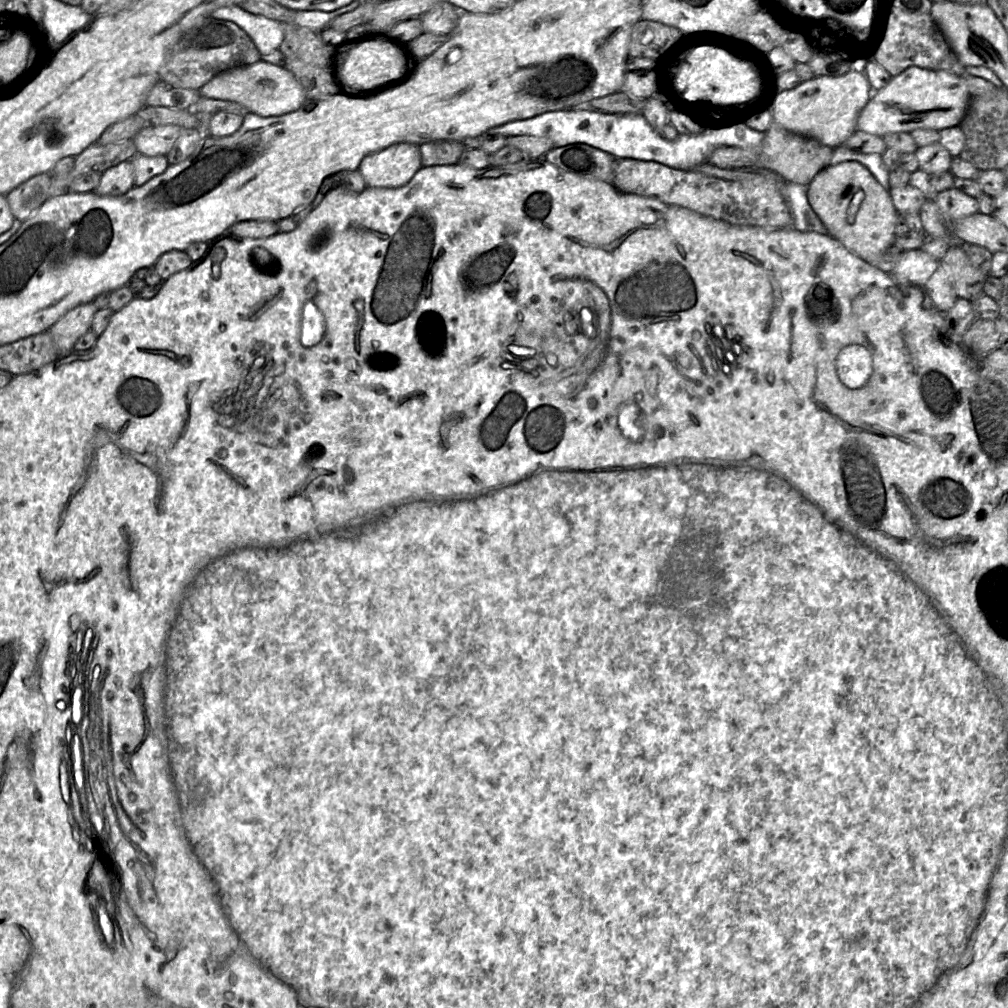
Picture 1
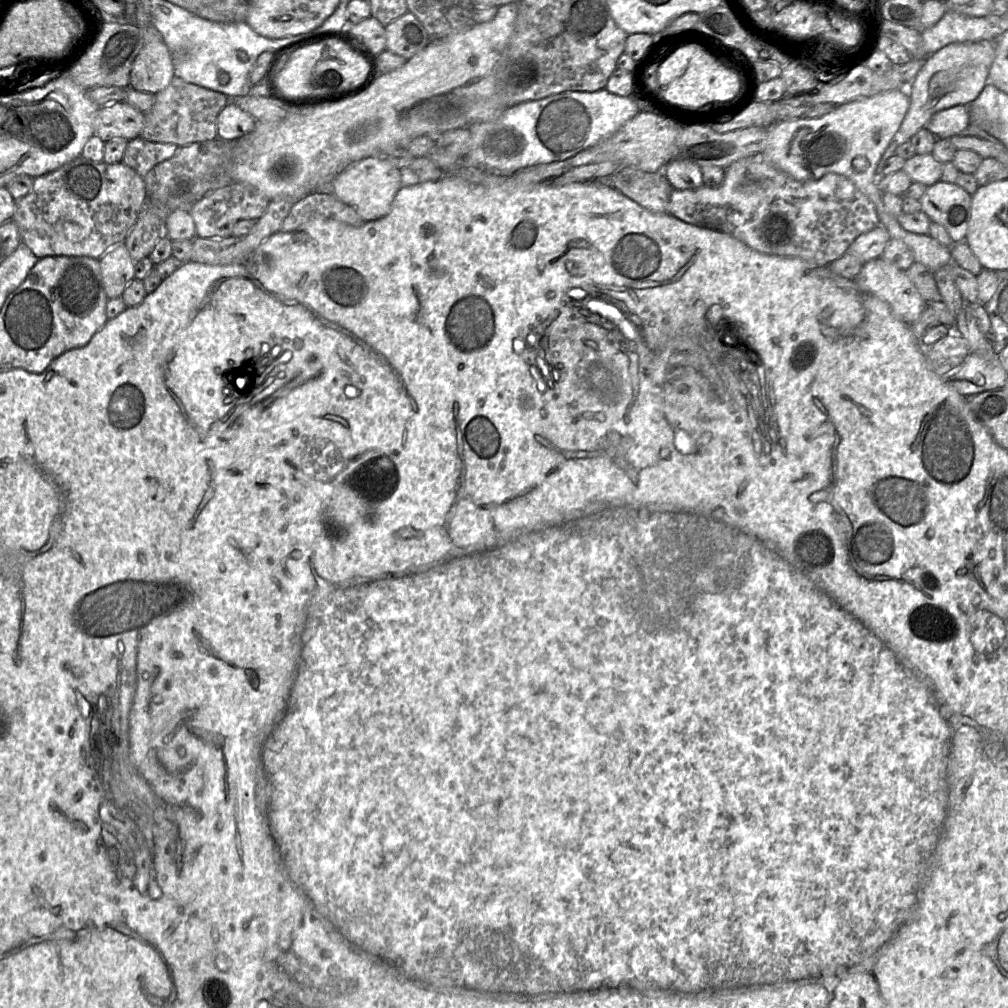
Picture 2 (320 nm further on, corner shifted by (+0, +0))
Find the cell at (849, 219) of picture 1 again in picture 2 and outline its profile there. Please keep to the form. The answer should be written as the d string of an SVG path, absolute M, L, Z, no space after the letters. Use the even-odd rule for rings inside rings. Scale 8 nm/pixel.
M996 40L953 43L925 58L919 73L906 87L909 109L895 134L894 143L909 141L937 112L957 105L968 106L989 83L989 71L994 61Z

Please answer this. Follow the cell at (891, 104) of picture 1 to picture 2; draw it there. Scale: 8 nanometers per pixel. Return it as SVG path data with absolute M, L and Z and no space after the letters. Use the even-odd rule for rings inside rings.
M900 88L837 105L834 110L819 118L800 117L779 121L768 127L767 146L762 155L769 163L799 181L817 180L828 173L848 178L874 204L881 224L883 192L878 188L877 167L886 149L894 143L895 134L909 106L907 89Z

